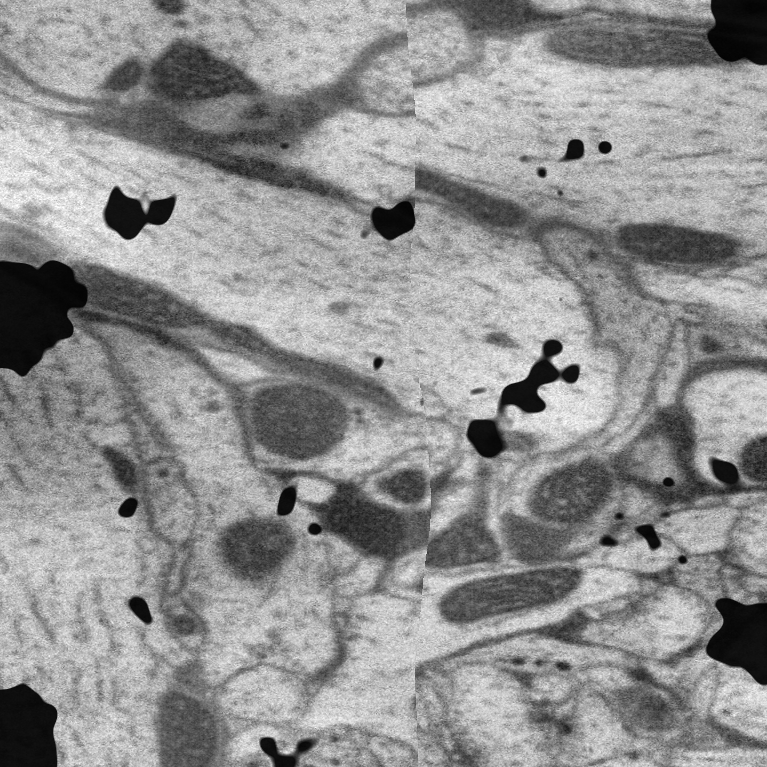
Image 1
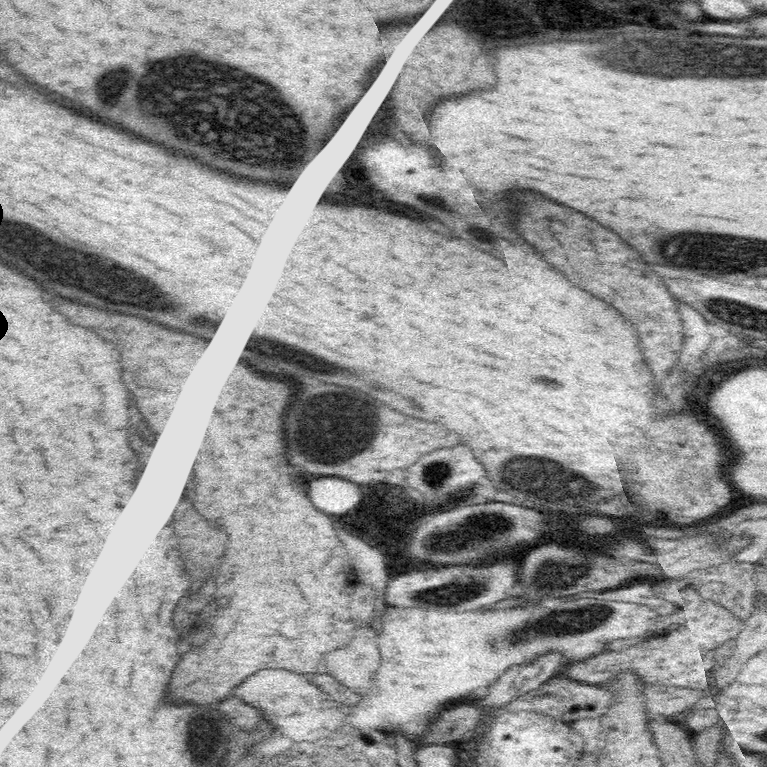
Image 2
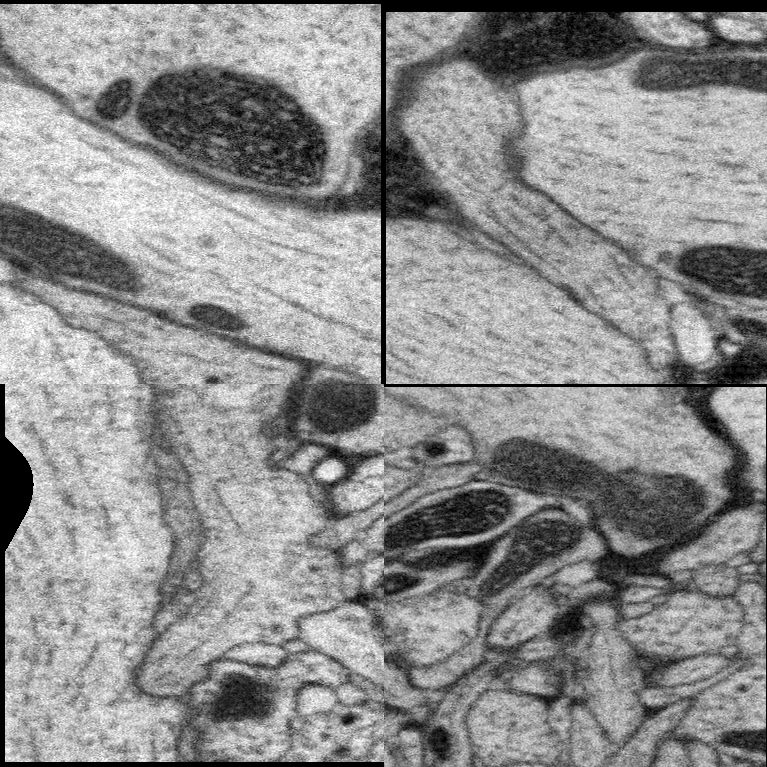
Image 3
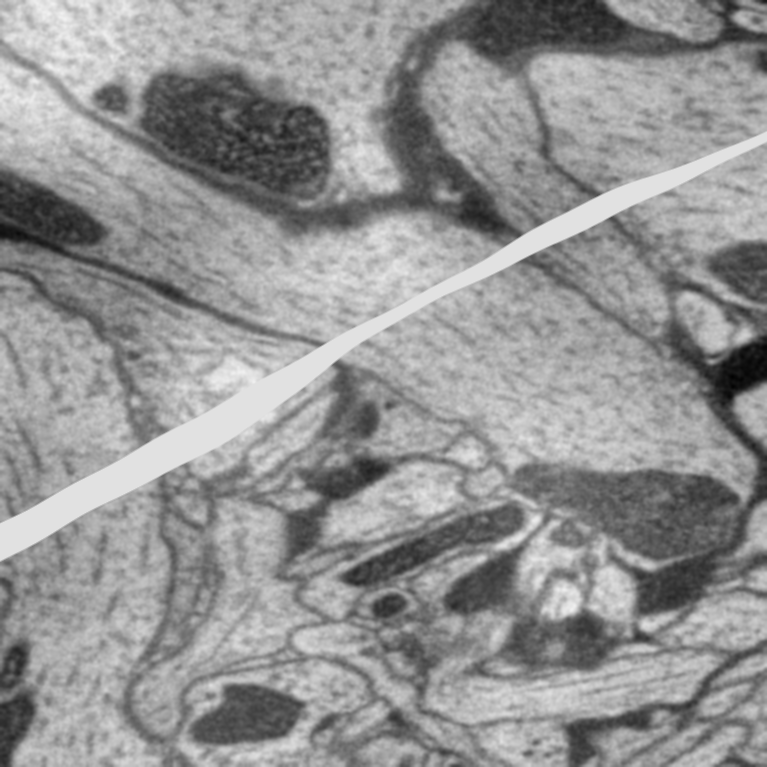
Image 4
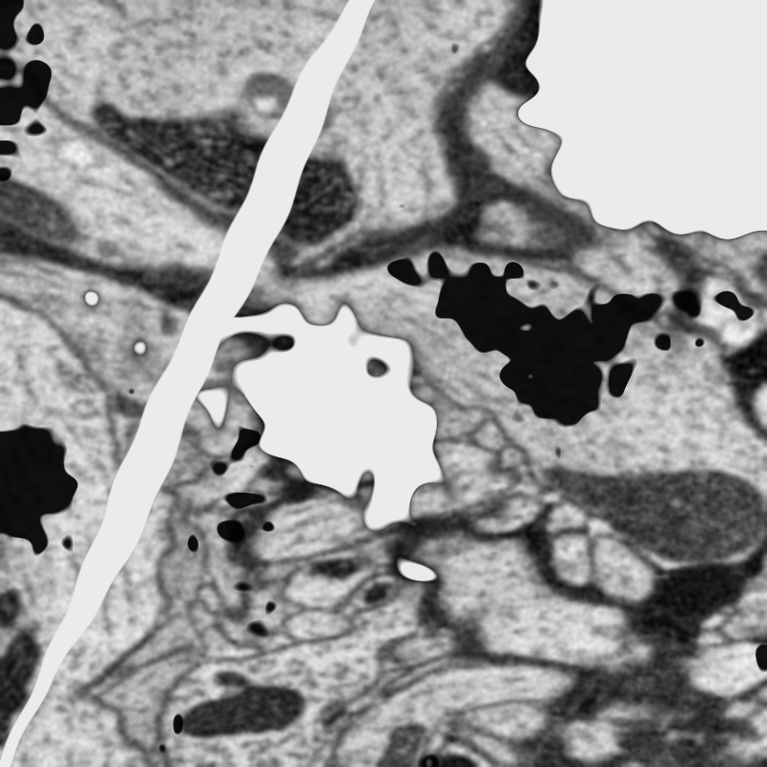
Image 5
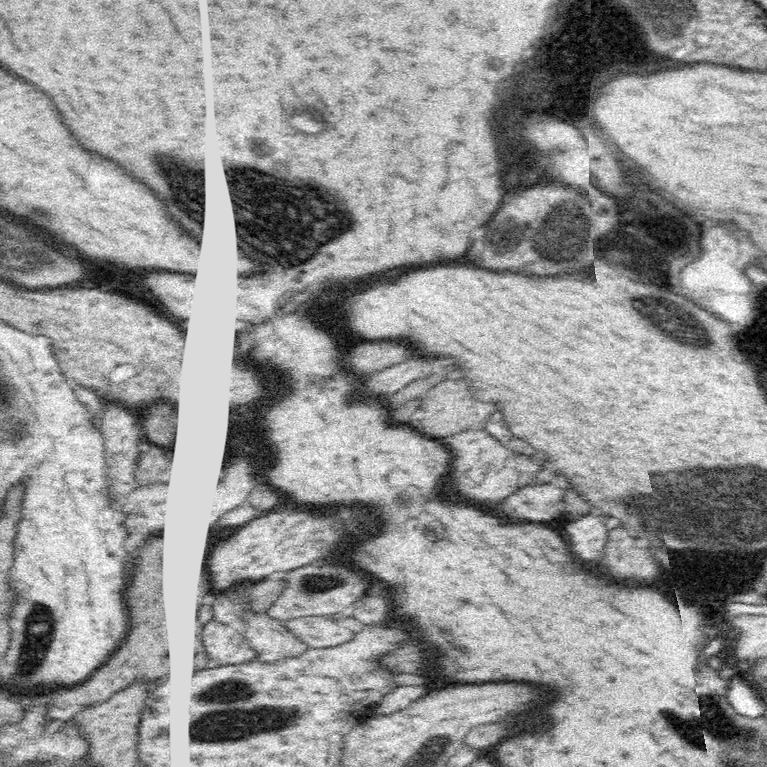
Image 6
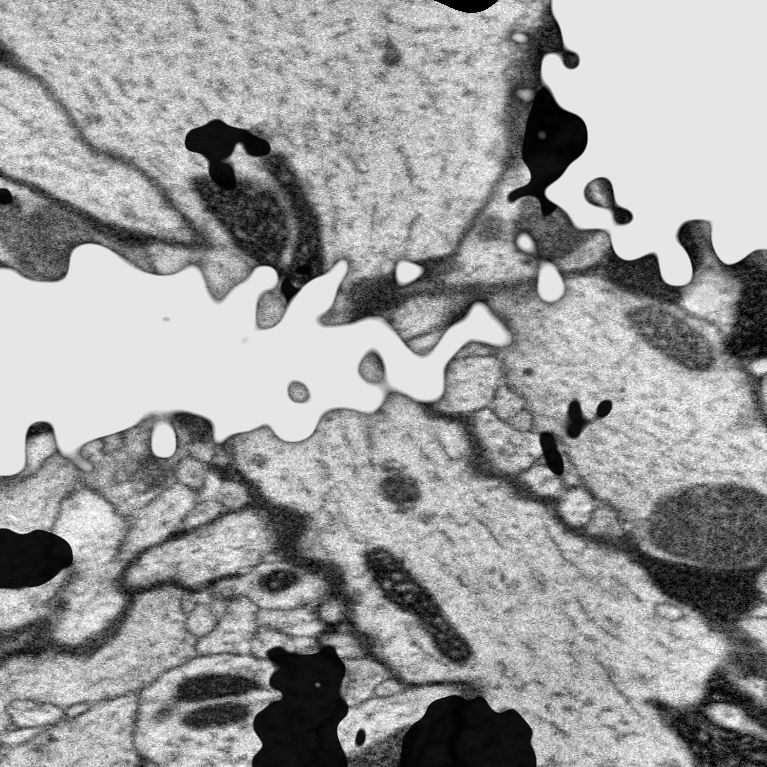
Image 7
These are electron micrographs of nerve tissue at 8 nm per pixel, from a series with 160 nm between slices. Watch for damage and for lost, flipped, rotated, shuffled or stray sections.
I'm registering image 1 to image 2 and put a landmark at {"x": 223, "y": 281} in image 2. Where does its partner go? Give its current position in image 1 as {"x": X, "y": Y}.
{"x": 227, "y": 287}

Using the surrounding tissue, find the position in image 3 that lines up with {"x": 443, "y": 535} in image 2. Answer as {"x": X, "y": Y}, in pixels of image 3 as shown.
{"x": 427, "y": 519}

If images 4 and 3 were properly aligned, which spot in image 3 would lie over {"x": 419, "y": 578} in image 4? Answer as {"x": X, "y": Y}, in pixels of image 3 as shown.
{"x": 407, "y": 560}

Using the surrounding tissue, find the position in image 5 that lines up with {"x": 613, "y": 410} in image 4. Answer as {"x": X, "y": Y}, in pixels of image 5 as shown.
{"x": 621, "y": 406}

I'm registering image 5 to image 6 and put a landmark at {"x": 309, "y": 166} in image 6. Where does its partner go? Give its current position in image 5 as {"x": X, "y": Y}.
{"x": 314, "y": 163}

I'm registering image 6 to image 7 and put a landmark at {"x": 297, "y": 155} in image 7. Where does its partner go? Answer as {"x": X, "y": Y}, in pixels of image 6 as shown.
{"x": 309, "y": 166}

